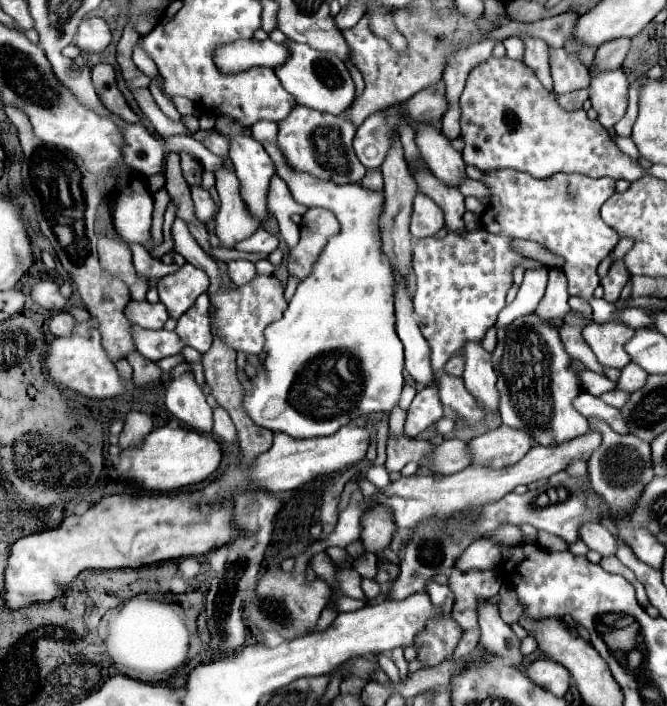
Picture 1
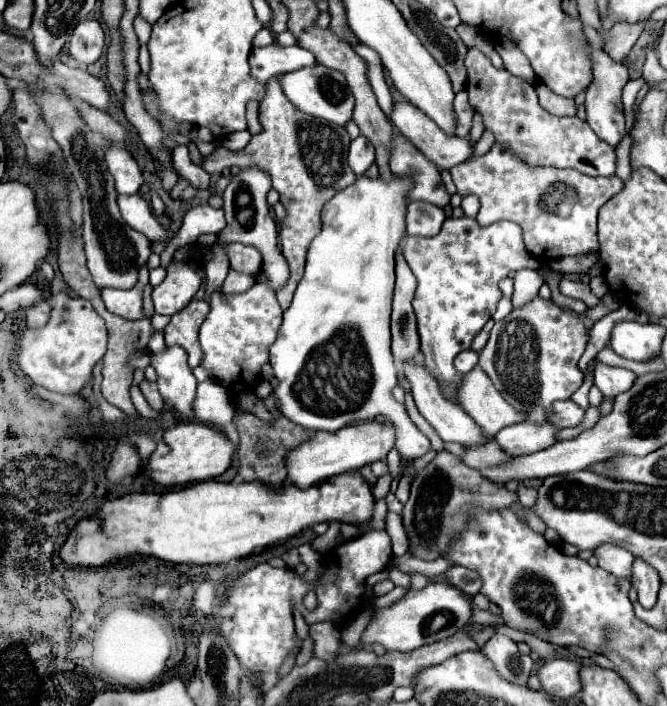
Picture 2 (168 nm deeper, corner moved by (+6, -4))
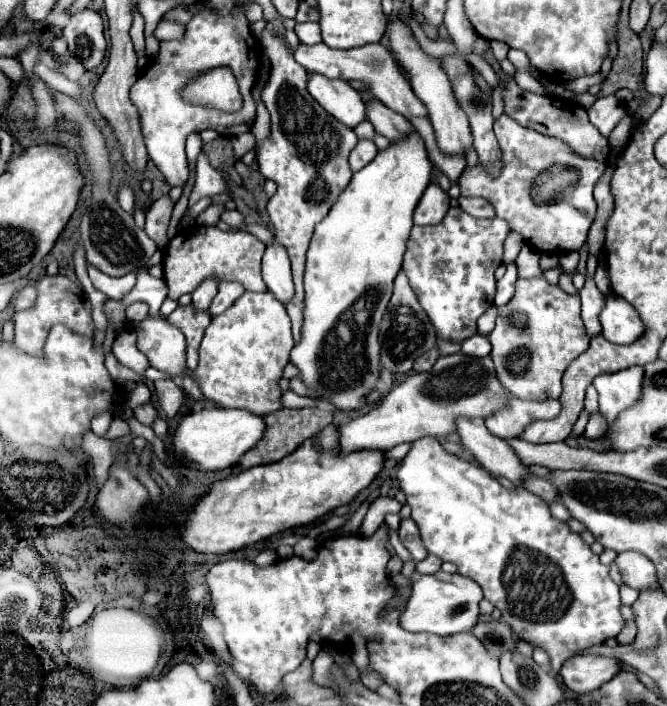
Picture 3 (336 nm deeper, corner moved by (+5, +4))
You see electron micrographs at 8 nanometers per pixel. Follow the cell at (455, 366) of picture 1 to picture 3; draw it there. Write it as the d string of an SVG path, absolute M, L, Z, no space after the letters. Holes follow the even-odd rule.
M472 335L472 337L468 337L468 339L462 341L460 347L462 347L460 351L464 355L470 355L470 357L486 357L490 353L490 349L492 349L490 343L488 343L488 339L484 335Z

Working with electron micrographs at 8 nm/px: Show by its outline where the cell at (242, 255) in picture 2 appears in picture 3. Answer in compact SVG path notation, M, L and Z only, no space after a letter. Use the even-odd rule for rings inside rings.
M202 225L180 229L176 237L168 243L168 249L164 249L162 259L168 297L176 301L184 293L192 293L210 275L220 281L240 281L248 291L264 291L266 283L260 271L264 249L266 245L246 231L223 231L218 227Z

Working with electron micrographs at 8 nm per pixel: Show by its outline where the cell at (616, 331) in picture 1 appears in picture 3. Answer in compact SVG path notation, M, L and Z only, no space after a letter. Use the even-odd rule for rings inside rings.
M628 367L616 373L602 373L594 379L594 387L600 393L600 411L608 423L640 397L642 375L642 367Z

